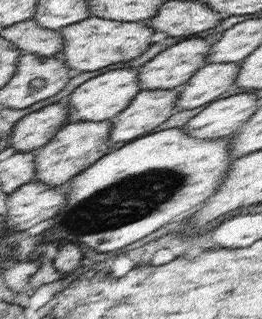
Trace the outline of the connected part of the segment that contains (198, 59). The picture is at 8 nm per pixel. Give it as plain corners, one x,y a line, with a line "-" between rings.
186,38
165,50
141,66
138,76
139,87
142,90
171,90
172,88
184,86
189,79
206,65
205,59
208,56
212,44
204,38

